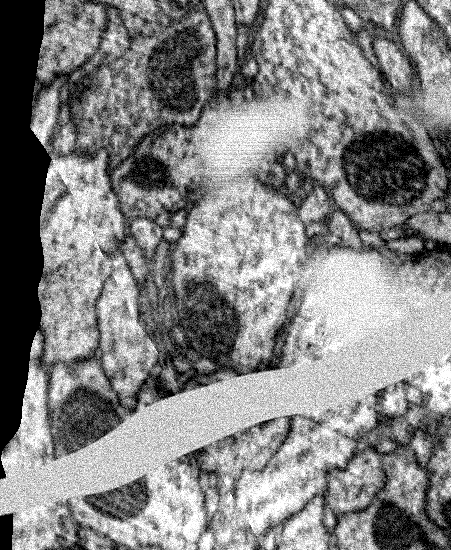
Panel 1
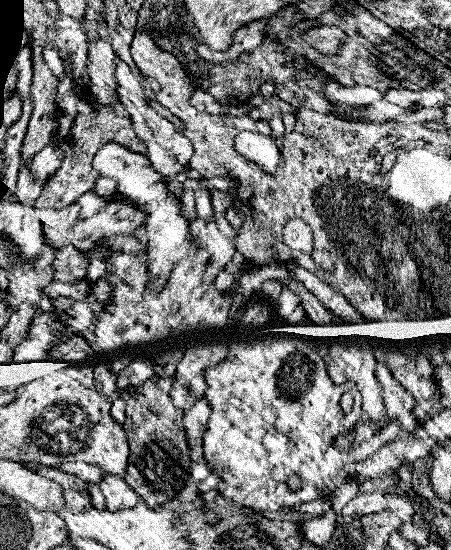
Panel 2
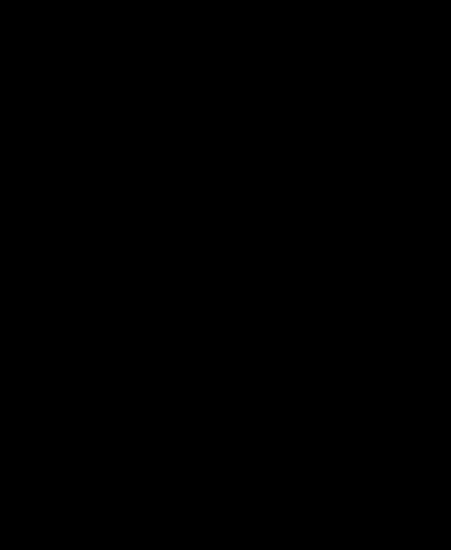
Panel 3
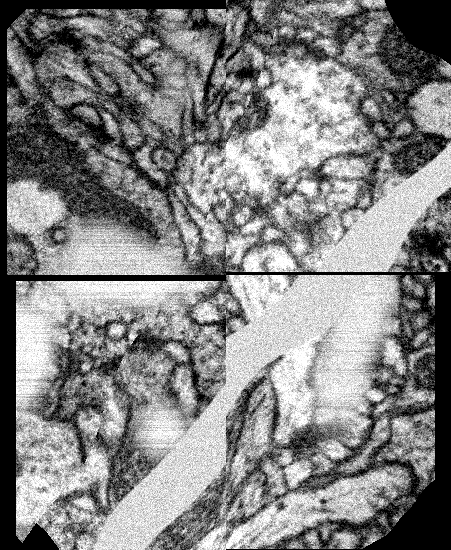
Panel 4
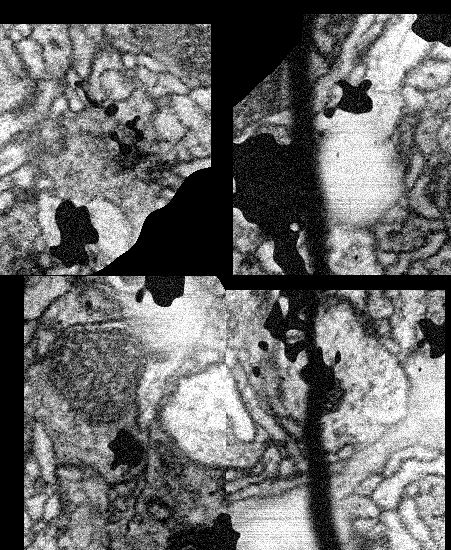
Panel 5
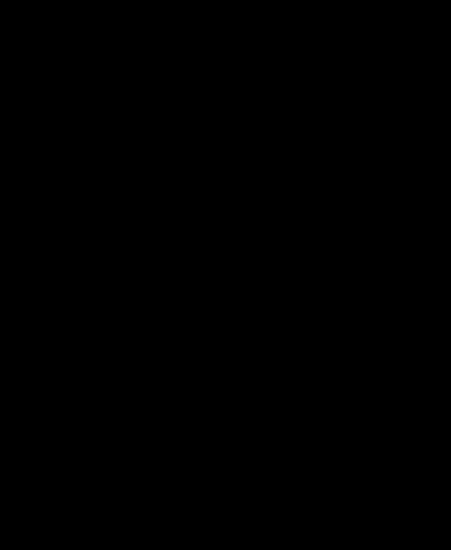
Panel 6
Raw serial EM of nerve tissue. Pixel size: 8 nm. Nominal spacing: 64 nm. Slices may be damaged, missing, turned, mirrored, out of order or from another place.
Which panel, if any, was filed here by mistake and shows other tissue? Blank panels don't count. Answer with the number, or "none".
1

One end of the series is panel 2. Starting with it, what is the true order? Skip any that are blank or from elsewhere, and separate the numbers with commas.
2, 4, 5

